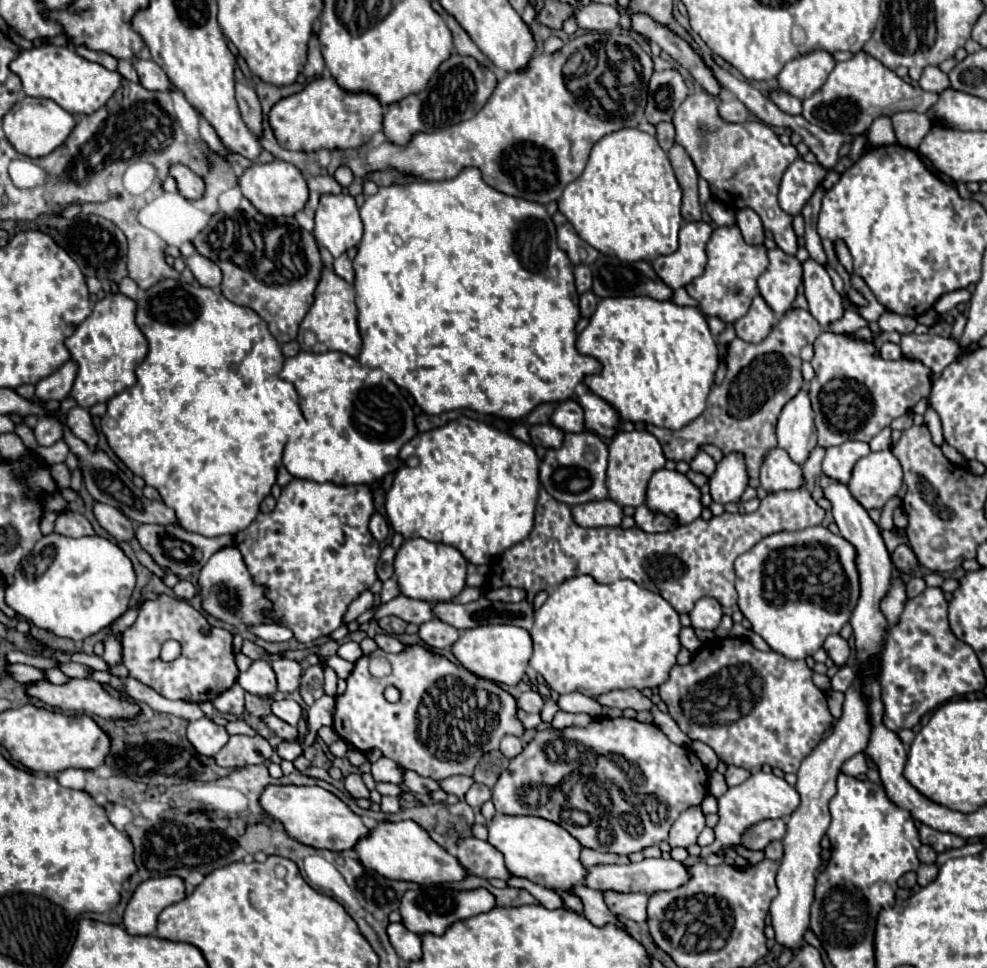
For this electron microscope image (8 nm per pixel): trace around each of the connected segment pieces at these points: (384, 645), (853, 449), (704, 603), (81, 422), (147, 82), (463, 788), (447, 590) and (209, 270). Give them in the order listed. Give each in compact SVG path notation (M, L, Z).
M376 635L374 641L378 643L380 649L384 649L384 651L388 651L388 653L400 653L402 647L406 647L400 639L396 639L396 637L392 637L392 635Z
M850 441L838 447L828 447L822 463L822 473L840 483L848 483L854 463L868 453L870 453L870 447L864 441Z
M702 597L690 611L690 619L692 619L694 629L714 631L722 619L722 605L712 597Z
M74 407L66 413L66 425L70 427L70 431L82 439L90 449L96 449L98 445L98 435L96 435L96 429L92 425L92 419L90 419L90 413L82 407Z
M138 59L134 63L134 69L140 75L140 85L150 89L150 91L176 91L176 87L170 83L170 79L166 79L166 73L162 71L162 67L158 67L152 59L144 61Z
M454 775L454 777L448 777L448 779L440 781L440 787L446 793L454 793L462 799L466 795L466 791L472 787L472 783L474 783L474 779L468 777L468 775Z
M426 539L404 541L394 561L396 581L400 585L400 591L406 597L428 601L428 603L452 601L466 587L466 567L468 561L456 547L444 543L432 543Z
M194 253L192 257L186 259L188 269L192 271L194 279L202 285L202 287L210 287L210 289L220 289L222 283L222 271L216 263L212 263L210 259Z

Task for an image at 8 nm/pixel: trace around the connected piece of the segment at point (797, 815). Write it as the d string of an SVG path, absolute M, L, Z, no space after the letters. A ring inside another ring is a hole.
M852 685L846 691L844 701L844 713L832 727L830 735L820 741L820 745L802 761L798 769L798 783L796 791L800 793L800 807L790 815L786 825L786 837L784 843L784 859L780 861L780 869L776 875L778 895L774 897L770 905L772 915L772 927L776 931L776 943L798 951L804 943L804 933L810 923L810 905L814 903L814 883L816 883L816 871L822 865L822 847L820 839L826 835L826 827L830 827L830 811L828 801L834 797L836 791L836 777L838 769L844 761L854 757L856 753L864 751L868 745L870 735L870 723L868 723L868 709L866 701L858 689L858 685Z

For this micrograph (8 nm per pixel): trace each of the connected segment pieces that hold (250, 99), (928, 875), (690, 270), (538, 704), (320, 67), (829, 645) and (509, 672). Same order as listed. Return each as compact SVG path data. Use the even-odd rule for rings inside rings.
M236 83L236 101L242 113L244 123L254 135L262 133L262 109L258 103L258 95L254 87L248 87L244 83Z
M920 865L918 869L918 883L924 887L926 883L932 883L938 877L938 867L936 865Z
M704 221L684 223L680 227L680 247L676 253L666 257L656 257L652 261L658 277L672 289L684 287L702 275L706 259L706 243L712 235L712 227Z
M530 689L530 691L526 691L526 693L520 695L518 705L520 705L526 713L540 713L542 707L544 707L544 699L542 699L542 695L540 695L538 691L532 691L532 689Z
M312 35L310 43L308 43L308 63L304 67L304 75L306 77L320 77L322 71L324 71L324 59L320 53L320 41L316 35Z
M828 635L822 647L838 667L842 667L850 657L850 647L840 635Z
M486 625L466 629L460 639L452 645L452 653L462 667L470 673L494 681L498 685L516 685L528 667L528 659L532 655L532 639L530 633L516 625Z

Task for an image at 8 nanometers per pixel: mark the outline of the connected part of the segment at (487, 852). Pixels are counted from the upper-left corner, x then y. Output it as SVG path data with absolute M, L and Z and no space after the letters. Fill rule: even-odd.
M466 837L458 841L458 861L462 863L462 867L470 873L470 875L478 875L478 877L498 877L498 879L508 879L510 873L504 867L504 859L502 853L492 847L486 841L480 841L476 837Z

